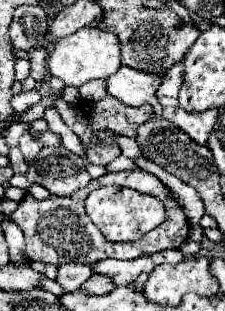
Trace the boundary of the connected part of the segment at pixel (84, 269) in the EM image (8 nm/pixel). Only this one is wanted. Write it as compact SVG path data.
M67 263L59 267L57 283L65 287L65 291L77 291L89 277L93 277L93 265L85 263Z

